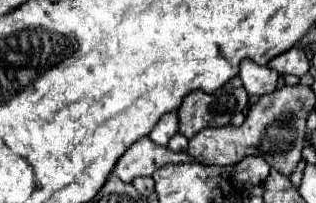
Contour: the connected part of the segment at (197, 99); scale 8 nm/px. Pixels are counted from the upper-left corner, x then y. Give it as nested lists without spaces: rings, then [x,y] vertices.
[[[224,85],[216,95],[194,91],[178,107],[178,133],[190,139],[206,127],[226,127],[238,111],[246,109],[246,103],[248,95],[244,87],[234,89],[232,85]]]

